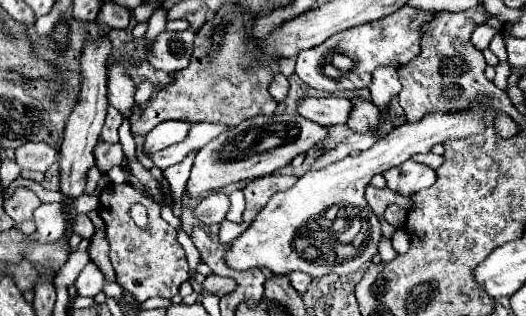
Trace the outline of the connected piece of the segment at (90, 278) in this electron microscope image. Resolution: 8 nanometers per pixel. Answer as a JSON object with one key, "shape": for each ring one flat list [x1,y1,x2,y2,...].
{"shape":[[90,261,90,263,82,269,82,273,80,273,80,277,76,279,74,287,76,287,76,291,78,291,80,297,94,297,96,293,102,291,102,279,104,279,104,275,102,275,100,269]]}

